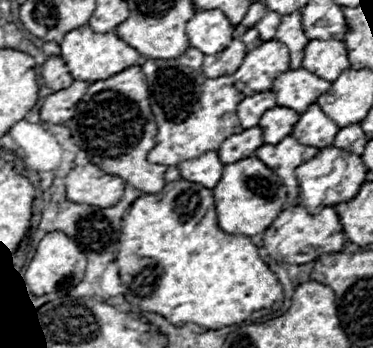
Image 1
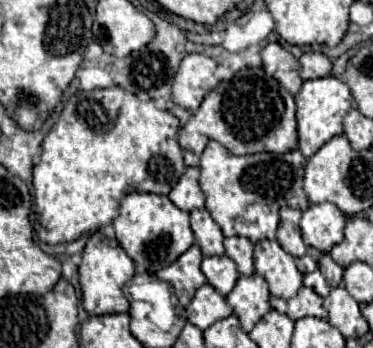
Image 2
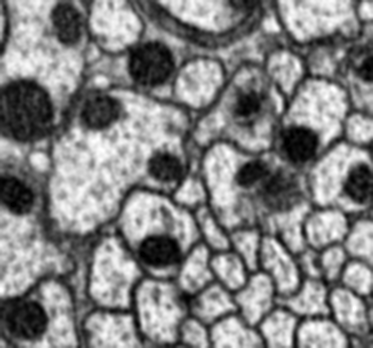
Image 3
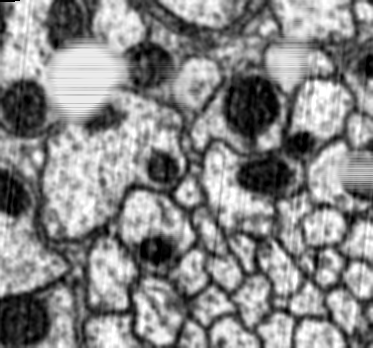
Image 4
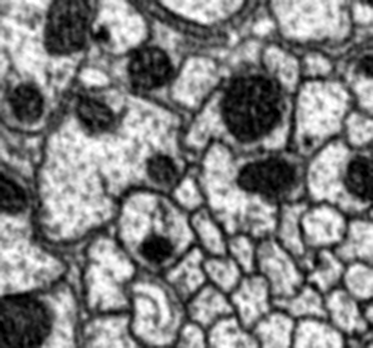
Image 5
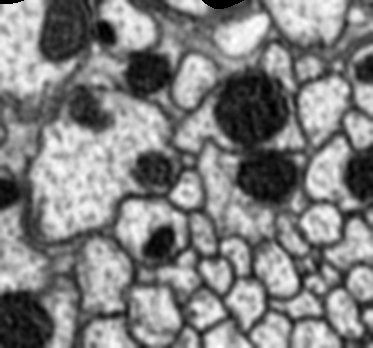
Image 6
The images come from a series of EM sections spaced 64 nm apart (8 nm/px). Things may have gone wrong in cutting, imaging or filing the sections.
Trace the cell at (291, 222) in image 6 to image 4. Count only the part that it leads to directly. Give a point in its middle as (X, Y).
(292, 210)

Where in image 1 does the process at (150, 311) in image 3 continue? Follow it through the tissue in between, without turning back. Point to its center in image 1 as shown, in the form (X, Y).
(353, 178)

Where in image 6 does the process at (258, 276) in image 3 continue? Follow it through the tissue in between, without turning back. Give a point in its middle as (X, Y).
(247, 301)

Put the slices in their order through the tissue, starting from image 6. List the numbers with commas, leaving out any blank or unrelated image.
6, 1, 2, 5, 4, 3

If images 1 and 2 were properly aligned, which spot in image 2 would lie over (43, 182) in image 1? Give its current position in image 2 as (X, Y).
(207, 32)

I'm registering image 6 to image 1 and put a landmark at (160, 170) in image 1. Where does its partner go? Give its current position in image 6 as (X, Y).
(196, 149)

